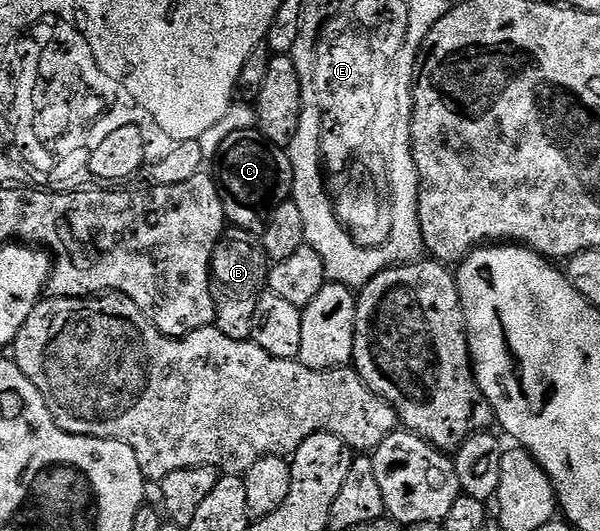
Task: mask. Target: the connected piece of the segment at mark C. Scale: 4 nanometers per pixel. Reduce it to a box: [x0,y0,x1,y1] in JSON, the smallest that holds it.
[215,126,293,234]

